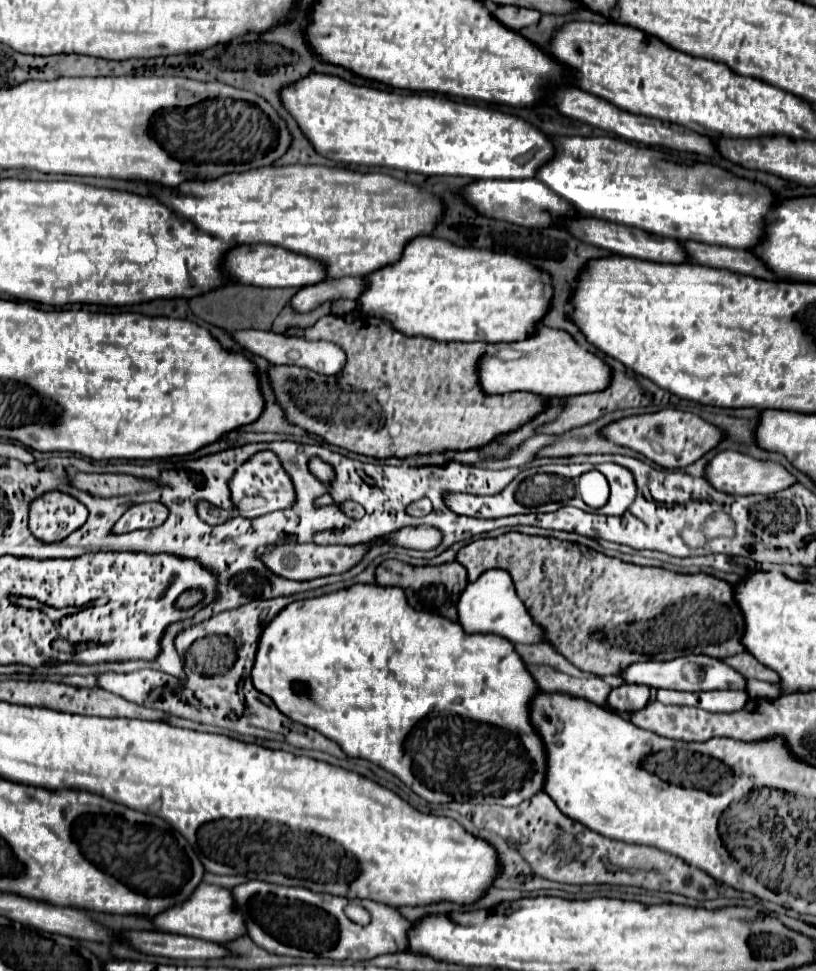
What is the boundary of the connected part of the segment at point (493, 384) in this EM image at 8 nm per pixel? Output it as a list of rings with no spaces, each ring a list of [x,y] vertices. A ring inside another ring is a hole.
[[[547,326],[535,328],[531,336],[519,342],[509,344],[513,350],[523,352],[525,356],[517,360],[479,360],[477,362],[477,378],[479,386],[485,394],[505,394],[505,392],[533,392],[545,398],[563,398],[563,396],[575,396],[575,394],[587,394],[587,392],[599,392],[599,388],[607,386],[609,366],[597,358],[595,354],[589,354],[579,348],[579,344],[563,330],[553,330]]]

